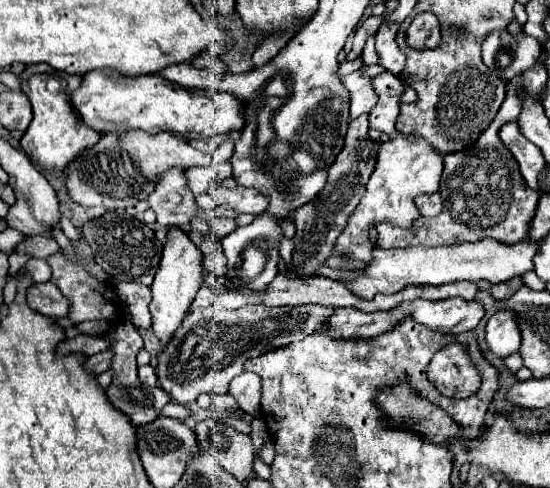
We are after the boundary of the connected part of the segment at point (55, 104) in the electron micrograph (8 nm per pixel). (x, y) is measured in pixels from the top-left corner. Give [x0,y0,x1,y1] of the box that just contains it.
[19,65,101,171]

